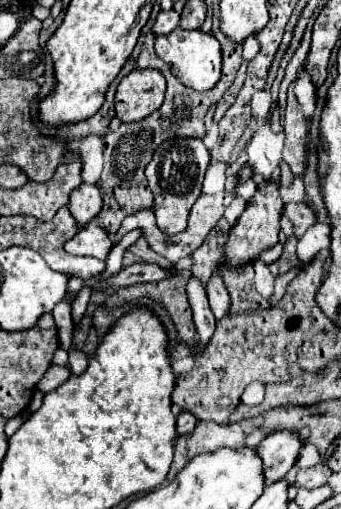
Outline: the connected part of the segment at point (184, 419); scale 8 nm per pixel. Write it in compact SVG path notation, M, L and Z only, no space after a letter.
M180 413L178 417L176 417L176 431L178 431L178 435L186 435L186 433L192 433L194 431L194 427L196 427L196 417L194 415L190 415L190 413Z

